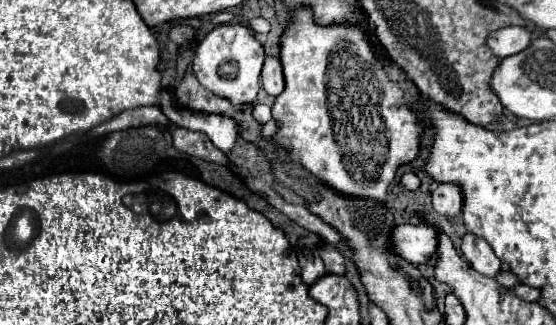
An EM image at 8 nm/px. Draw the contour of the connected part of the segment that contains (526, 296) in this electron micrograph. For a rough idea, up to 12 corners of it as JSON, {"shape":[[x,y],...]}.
{"shape":[[517,284],[511,290],[515,296],[533,302],[539,298],[537,288]]}

